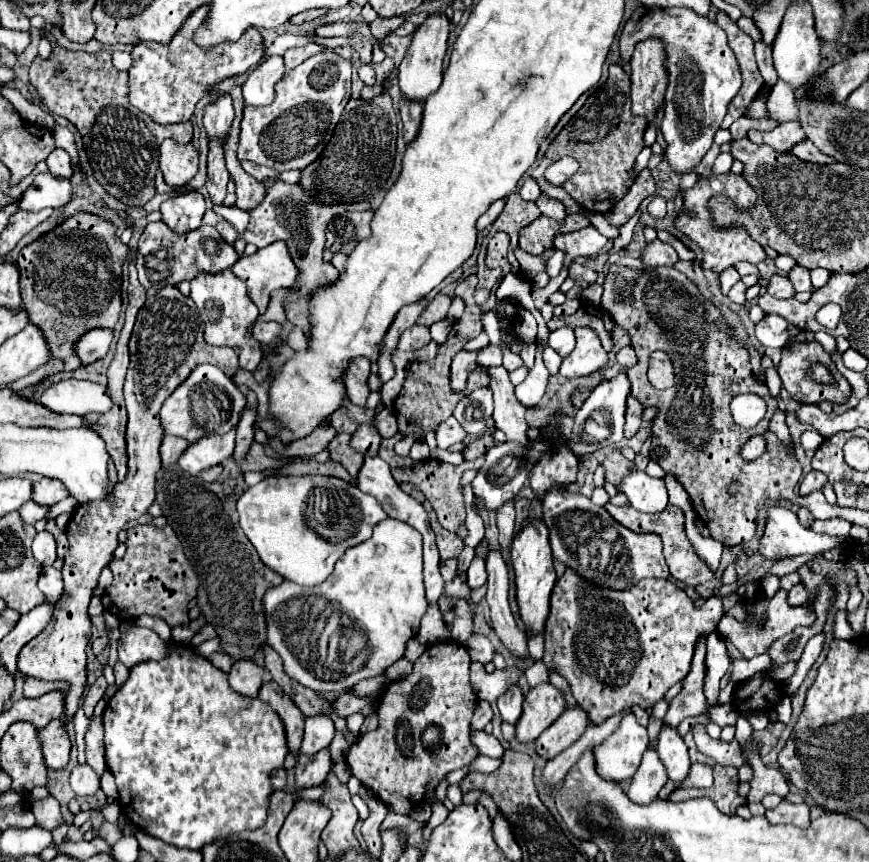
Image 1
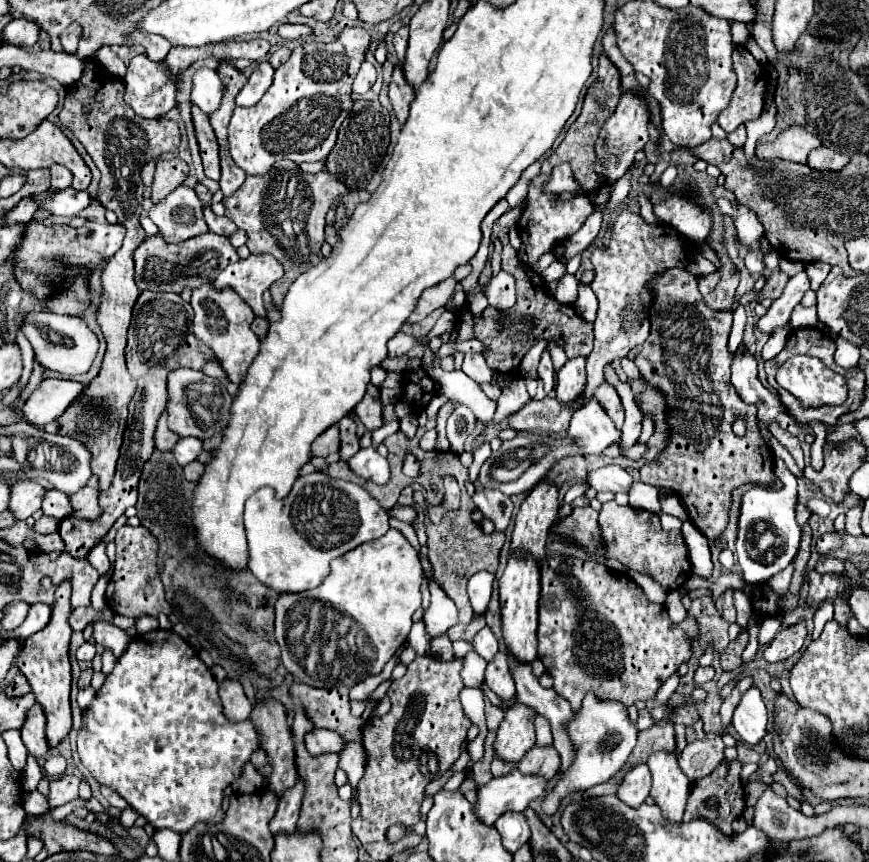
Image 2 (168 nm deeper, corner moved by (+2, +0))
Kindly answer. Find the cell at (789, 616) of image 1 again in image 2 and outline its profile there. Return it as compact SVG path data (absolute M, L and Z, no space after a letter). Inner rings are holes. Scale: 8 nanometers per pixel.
M798 622L796 626L790 626L790 628L776 634L772 644L766 648L764 658L768 662L786 660L786 658L790 658L794 652L798 652L802 648L804 640L806 640L806 626L804 626L804 622Z

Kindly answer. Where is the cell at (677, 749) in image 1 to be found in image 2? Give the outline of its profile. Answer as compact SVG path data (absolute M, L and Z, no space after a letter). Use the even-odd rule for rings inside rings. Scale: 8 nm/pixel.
M654 752L648 758L648 768L652 772L650 796L654 798L654 804L662 810L666 822L680 824L692 782L680 770L678 754Z

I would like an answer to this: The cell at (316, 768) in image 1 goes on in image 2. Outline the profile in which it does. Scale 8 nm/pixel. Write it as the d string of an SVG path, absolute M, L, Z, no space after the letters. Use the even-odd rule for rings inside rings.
M296 782L296 786L290 788L290 792L286 792L280 798L278 810L276 810L274 818L270 820L272 836L294 834L294 826L296 826L296 820L298 820L298 806L302 804L302 790L304 790L304 786L300 782Z

